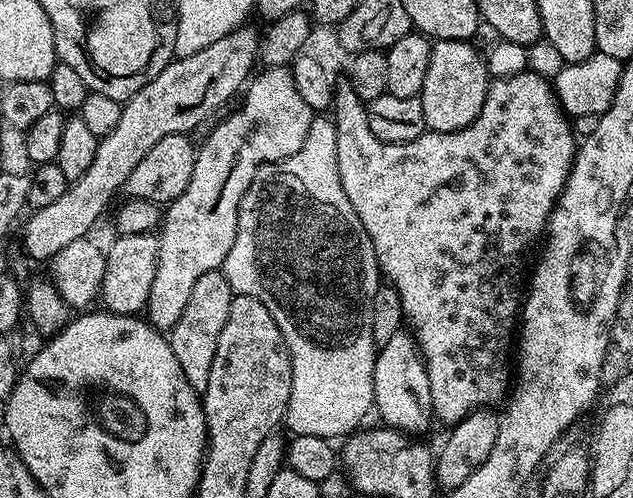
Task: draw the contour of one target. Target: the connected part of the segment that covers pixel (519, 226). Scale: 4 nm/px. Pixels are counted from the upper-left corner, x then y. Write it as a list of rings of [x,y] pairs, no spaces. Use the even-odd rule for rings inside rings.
[[[533,72],[489,81],[488,95],[482,104],[482,112],[466,128],[458,132],[441,134],[426,132],[409,142],[383,142],[378,140],[378,136],[374,136],[374,132],[370,132],[367,105],[356,95],[351,84],[346,80],[340,80],[334,86],[330,121],[336,125],[338,132],[338,176],[342,180],[342,192],[346,192],[346,200],[354,204],[354,212],[358,212],[359,219],[373,241],[379,273],[396,289],[402,300],[404,321],[410,327],[410,333],[420,348],[420,355],[424,357],[430,376],[433,415],[439,421],[441,418],[442,421],[448,422],[447,424],[455,424],[468,414],[473,414],[475,410],[495,407],[495,402],[509,393],[510,379],[514,374],[514,331],[518,326],[518,315],[522,310],[522,291],[526,286],[524,265],[528,262],[528,253],[531,252],[532,245],[545,237],[548,219],[552,217],[556,201],[564,191],[578,149],[578,138],[572,135],[573,123],[556,99],[553,83]]]

